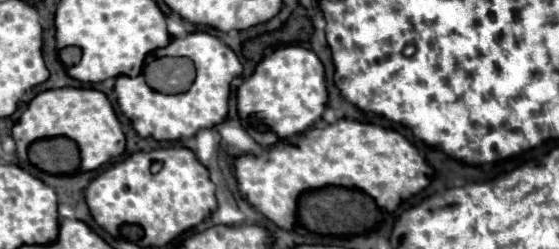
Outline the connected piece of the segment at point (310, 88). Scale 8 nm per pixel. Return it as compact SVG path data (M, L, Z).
M289 45L267 55L255 69L255 73L237 89L237 109L243 123L249 123L251 115L263 119L263 123L279 137L293 139L307 131L317 121L327 105L325 69L319 57L303 47Z

